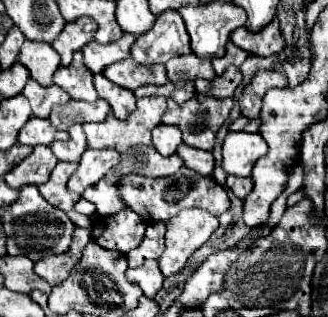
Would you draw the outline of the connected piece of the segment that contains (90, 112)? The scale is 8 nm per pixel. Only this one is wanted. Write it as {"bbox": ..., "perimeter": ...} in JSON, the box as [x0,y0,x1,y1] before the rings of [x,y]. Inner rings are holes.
{"bbox":[49,99,111,131],"perimeter":[[[71,99],[65,105],[57,105],[57,109],[53,109],[53,113],[49,115],[49,121],[53,123],[53,127],[67,131],[75,123],[83,125],[83,123],[89,123],[89,121],[105,121],[109,111],[111,111],[109,103],[105,103],[103,99],[97,99],[95,103]]]}

